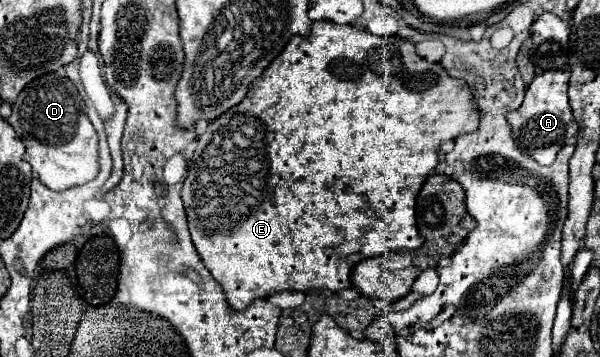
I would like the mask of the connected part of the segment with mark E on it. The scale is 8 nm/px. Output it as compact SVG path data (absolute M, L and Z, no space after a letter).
M314 21L308 37L294 35L282 53L252 81L246 99L208 123L204 135L198 137L198 147L188 165L188 175L182 189L182 201L188 215L190 235L200 253L200 259L212 277L224 287L232 309L242 311L258 297L270 297L278 291L308 291L330 289L340 291L350 287L350 271L356 263L392 251L414 251L422 245L416 229L416 195L426 177L438 165L438 149L444 141L478 129L478 107L470 87L452 79L440 63L428 63L416 55L412 43L402 37L376 37L352 25L338 25L332 21Z

